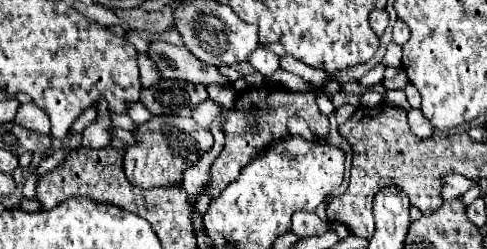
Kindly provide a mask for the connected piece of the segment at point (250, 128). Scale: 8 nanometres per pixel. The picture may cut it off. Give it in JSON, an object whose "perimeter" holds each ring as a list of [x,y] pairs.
{"perimeter":[[[271,85],[249,87],[241,97],[235,99],[233,107],[227,111],[227,117],[225,117],[225,123],[223,123],[225,147],[209,169],[209,181],[199,191],[207,193],[211,199],[219,197],[219,193],[231,181],[235,181],[235,177],[239,177],[241,169],[249,161],[259,157],[259,153],[263,153],[263,149],[267,149],[267,145],[271,145],[271,141],[277,141],[279,137],[291,135],[289,129],[287,129],[289,117],[305,119],[309,123],[309,129],[315,135],[315,139],[319,139],[319,141],[327,139],[329,119],[325,115],[321,115],[321,111],[315,103],[315,95],[311,91],[289,91],[289,89],[271,87]]]}

